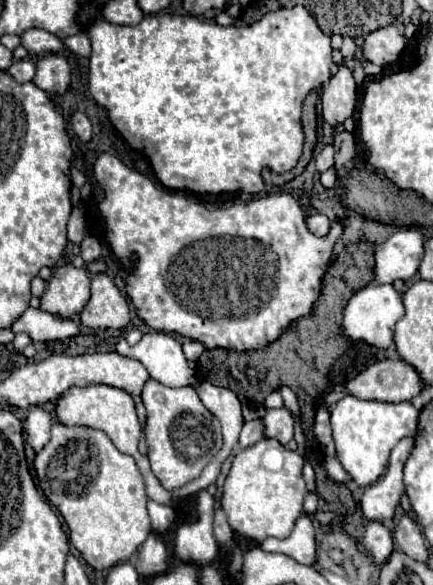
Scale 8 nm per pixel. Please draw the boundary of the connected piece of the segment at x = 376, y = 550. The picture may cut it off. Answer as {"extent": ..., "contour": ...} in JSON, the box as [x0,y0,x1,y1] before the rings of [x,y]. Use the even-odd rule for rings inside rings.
{"extent":[363,522,393,564],"contour":[[[369,522],[367,532],[363,536],[363,544],[371,552],[375,564],[383,564],[383,560],[387,560],[387,556],[391,556],[393,552],[391,530],[385,528],[381,522]]]}

